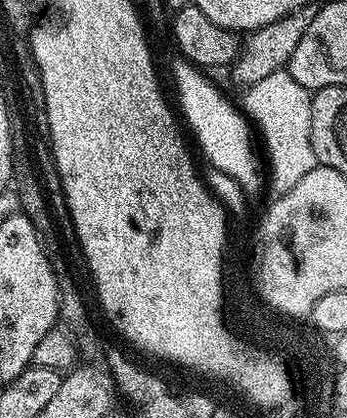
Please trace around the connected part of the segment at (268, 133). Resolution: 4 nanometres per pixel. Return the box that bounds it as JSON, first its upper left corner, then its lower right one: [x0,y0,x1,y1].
[244,68,318,195]

